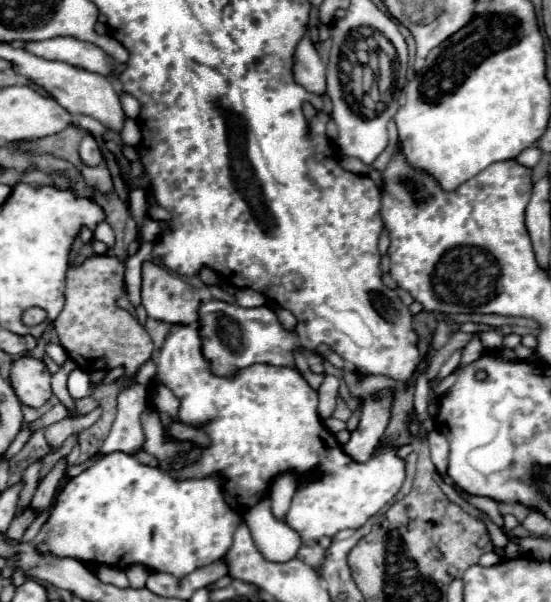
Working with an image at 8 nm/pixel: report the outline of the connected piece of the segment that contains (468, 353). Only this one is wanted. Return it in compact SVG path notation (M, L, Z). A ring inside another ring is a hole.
M473 336L473 340L471 340L471 342L465 346L465 352L463 352L463 358L461 358L459 370L463 370L465 366L473 364L473 362L475 362L475 360L479 360L483 354L485 354L485 348L481 346L479 338L477 338L477 336Z

